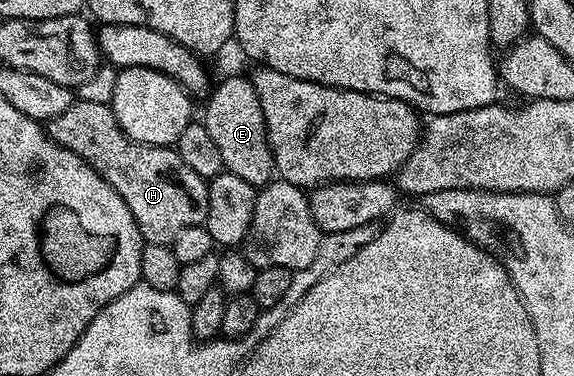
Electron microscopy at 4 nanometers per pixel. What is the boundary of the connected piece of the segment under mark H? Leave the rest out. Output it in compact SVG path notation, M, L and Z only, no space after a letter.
M82 100L72 101L71 106L65 108L65 112L61 112L61 116L53 116L53 120L46 122L45 129L57 145L69 148L69 152L81 156L81 160L93 167L115 189L117 196L125 200L125 208L133 212L133 220L144 243L156 242L165 246L174 240L177 232L206 223L209 206L208 179L197 176L197 172L187 167L185 160L181 160L179 153L172 147L150 146L144 142L133 141L117 124L110 105Z

